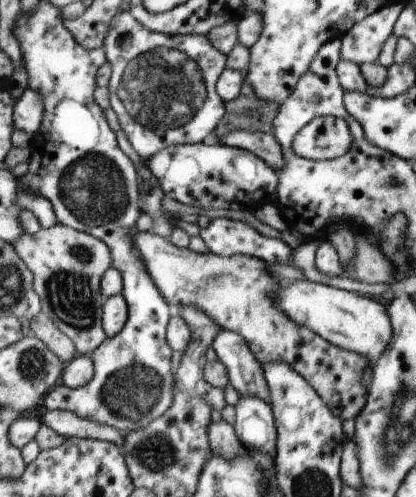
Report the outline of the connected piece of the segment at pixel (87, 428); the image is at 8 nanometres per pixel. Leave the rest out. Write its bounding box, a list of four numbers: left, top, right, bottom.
[43,410,125,448]

